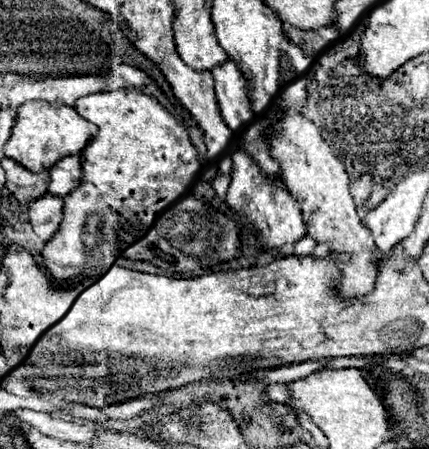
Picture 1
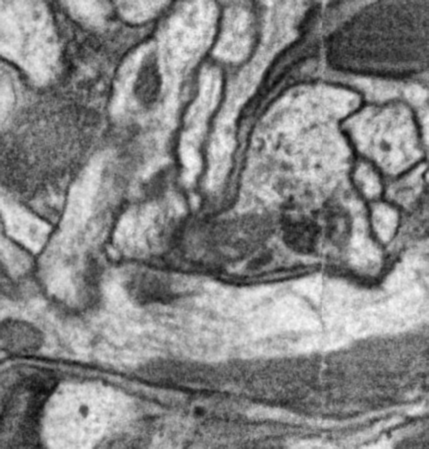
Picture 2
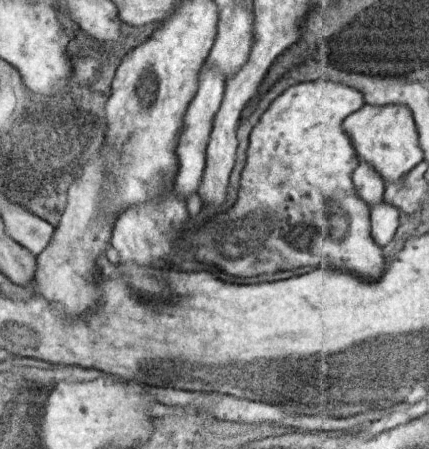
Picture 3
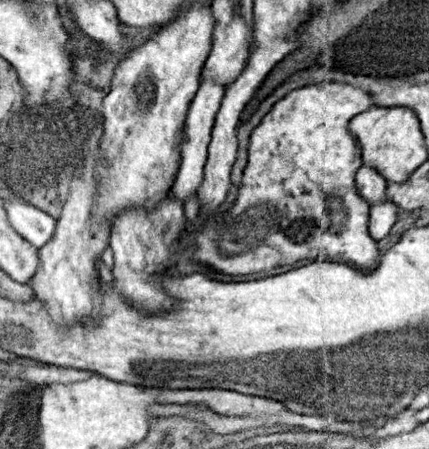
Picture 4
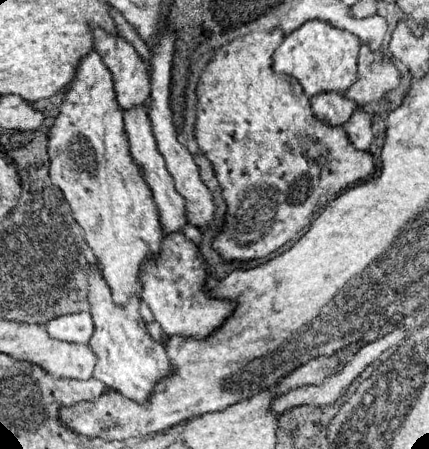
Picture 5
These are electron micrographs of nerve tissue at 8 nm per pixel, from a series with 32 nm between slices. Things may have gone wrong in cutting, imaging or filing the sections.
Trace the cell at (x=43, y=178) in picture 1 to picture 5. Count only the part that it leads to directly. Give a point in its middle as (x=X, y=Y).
(x=375, y=79)

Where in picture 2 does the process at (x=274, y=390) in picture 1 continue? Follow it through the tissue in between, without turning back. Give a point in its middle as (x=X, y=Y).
(x=151, y=409)

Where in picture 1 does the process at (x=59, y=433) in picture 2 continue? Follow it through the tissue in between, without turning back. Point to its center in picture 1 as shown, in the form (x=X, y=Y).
(x=343, y=407)

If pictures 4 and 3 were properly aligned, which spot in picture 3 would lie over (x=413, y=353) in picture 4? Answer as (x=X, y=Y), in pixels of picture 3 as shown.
(x=414, y=352)

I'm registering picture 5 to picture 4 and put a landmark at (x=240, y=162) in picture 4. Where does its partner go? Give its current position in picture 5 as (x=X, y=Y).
(x=205, y=167)

